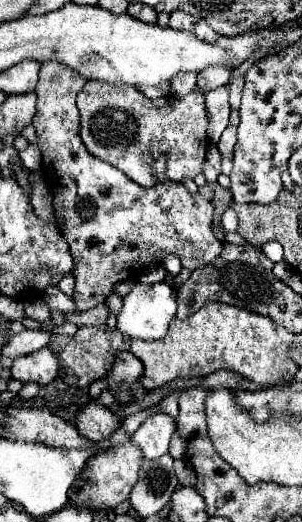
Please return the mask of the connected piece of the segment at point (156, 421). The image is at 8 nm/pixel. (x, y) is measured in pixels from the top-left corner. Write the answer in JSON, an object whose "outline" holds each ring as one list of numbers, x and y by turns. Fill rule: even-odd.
{"outline":[[158,413,148,417,130,439,136,447,142,449,146,459,158,459,168,453,170,439,174,433,176,433,176,421,170,415]]}

